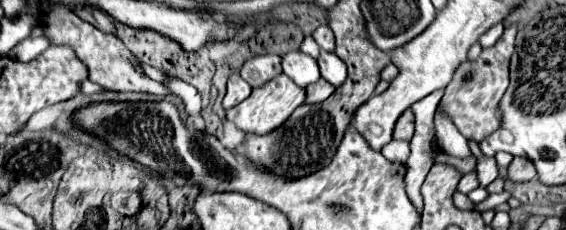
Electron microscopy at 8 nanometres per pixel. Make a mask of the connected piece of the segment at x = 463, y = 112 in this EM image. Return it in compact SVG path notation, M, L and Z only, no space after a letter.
M518 23L506 27L500 41L494 47L484 49L476 63L472 63L472 61L462 63L458 67L454 79L444 89L446 93L440 101L440 105L448 111L448 115L454 119L456 127L460 129L460 133L466 139L476 139L480 143L486 135L490 135L492 131L496 131L500 127L498 101L502 99L502 95L504 95L504 91L508 89L508 83L510 83L508 65L510 65L510 57L514 53L518 27L520 27Z

